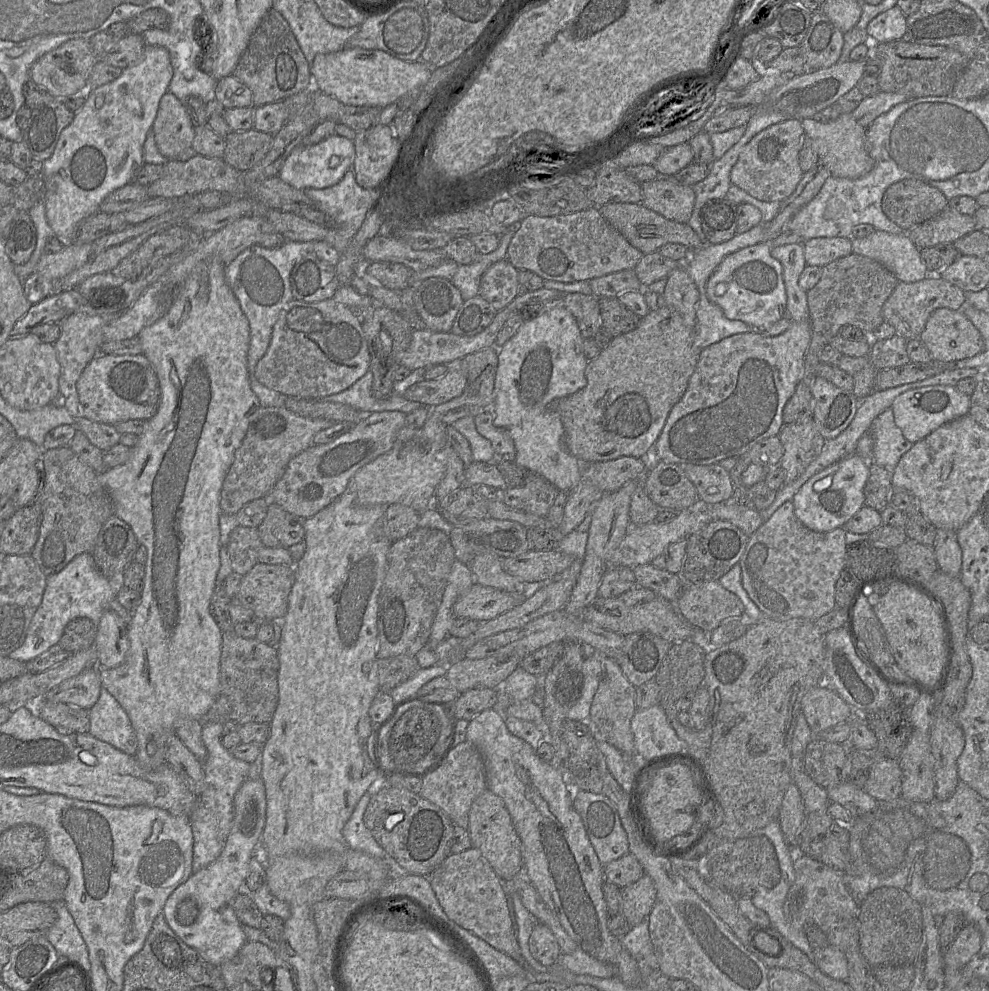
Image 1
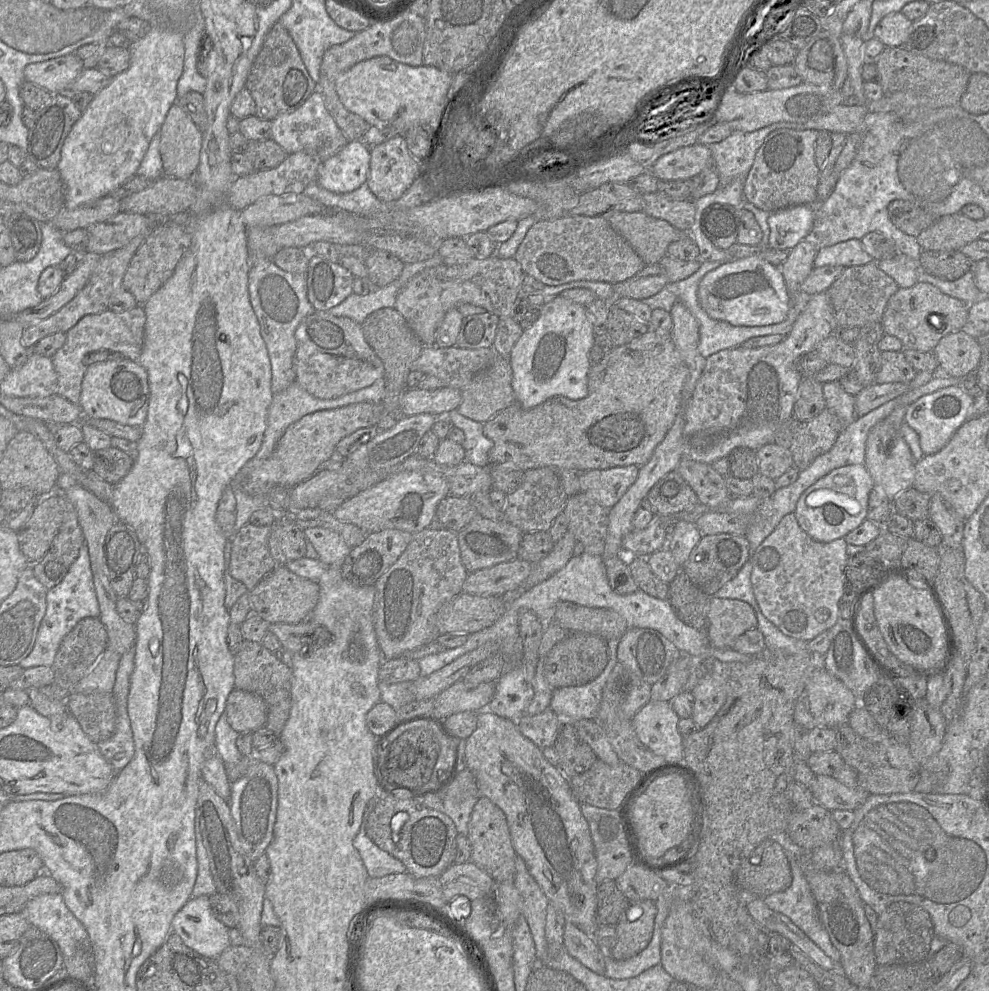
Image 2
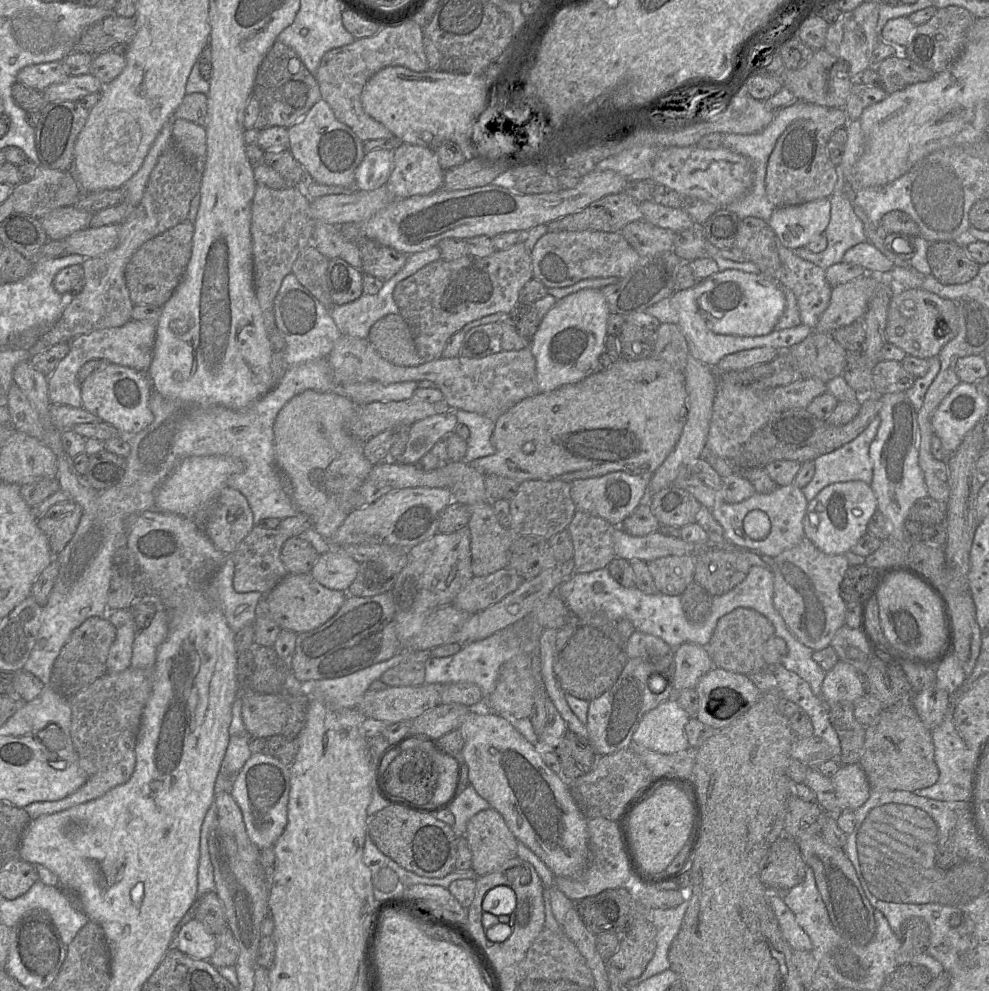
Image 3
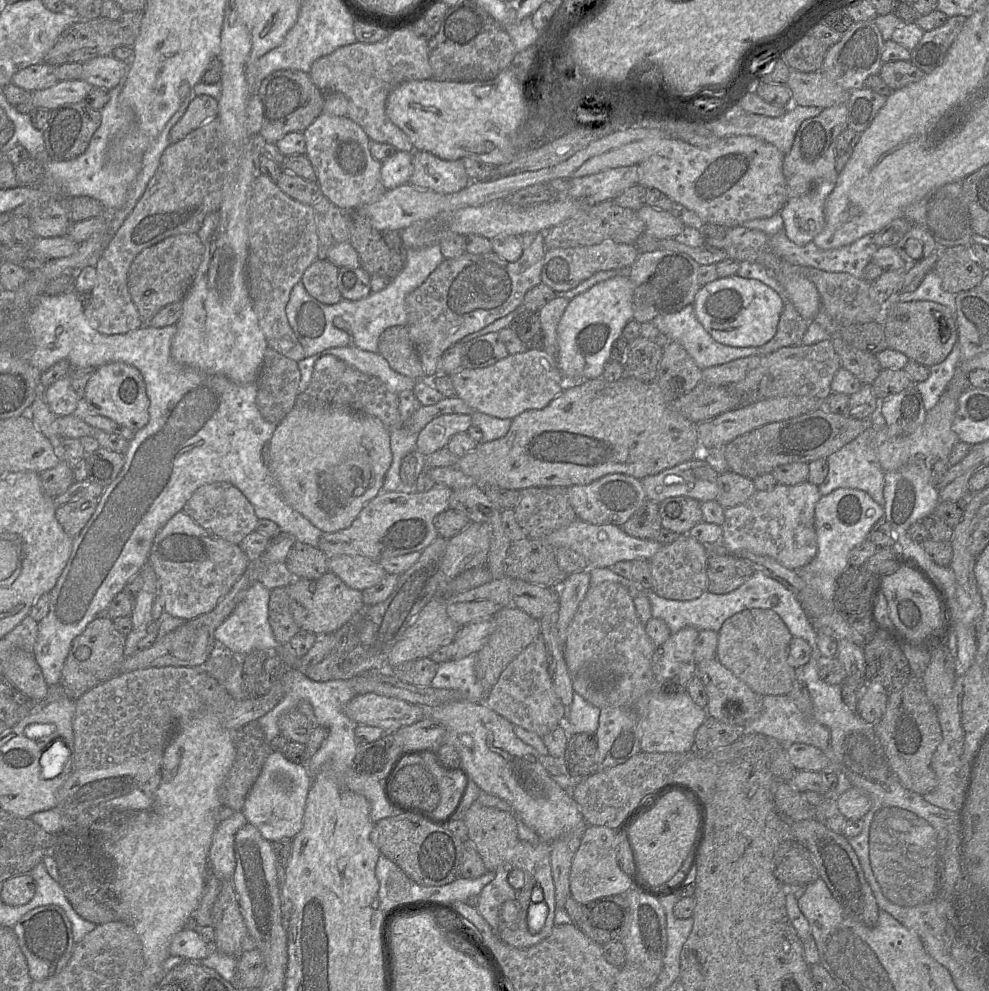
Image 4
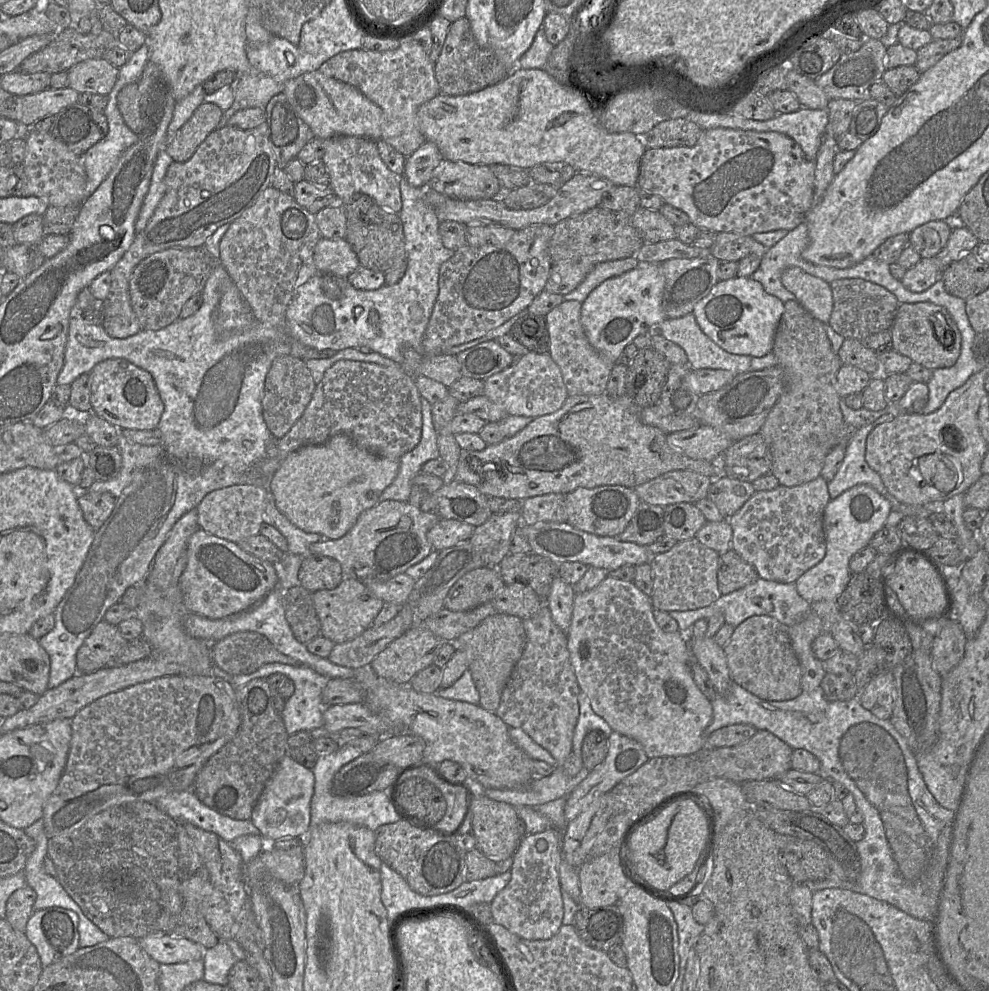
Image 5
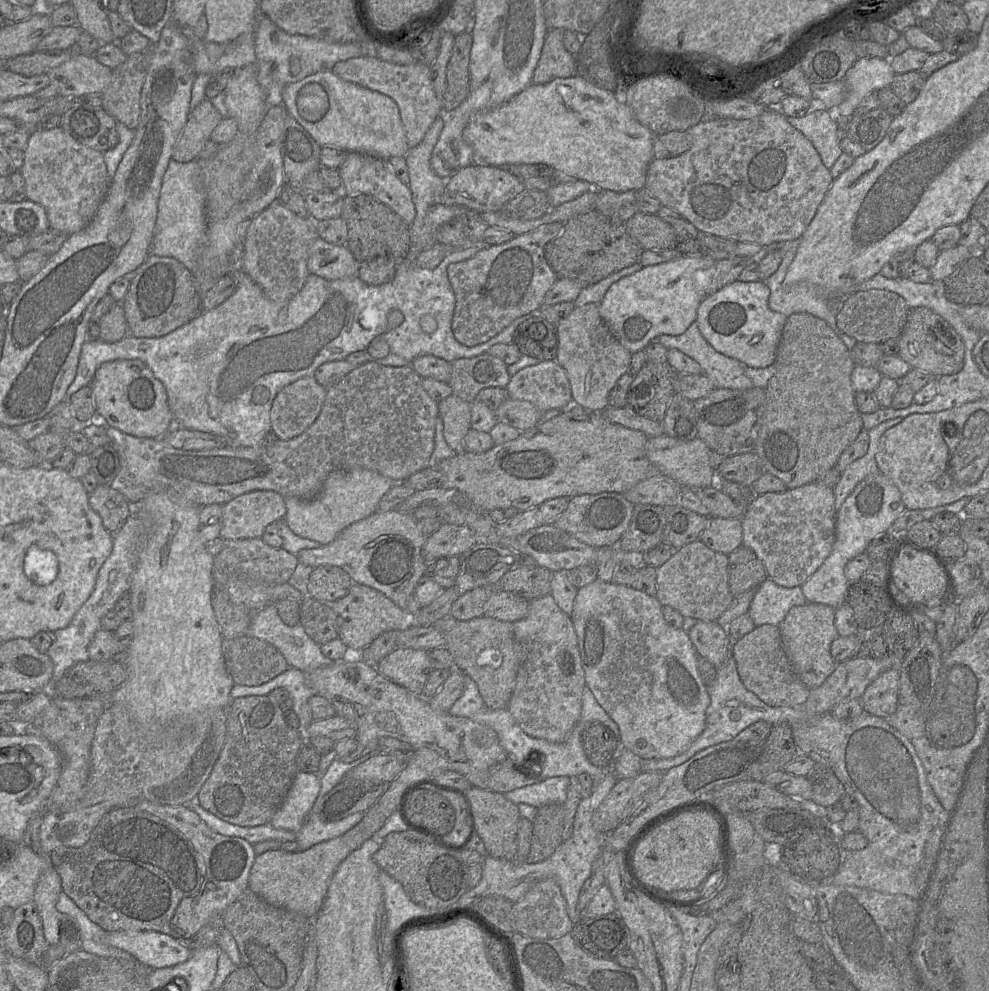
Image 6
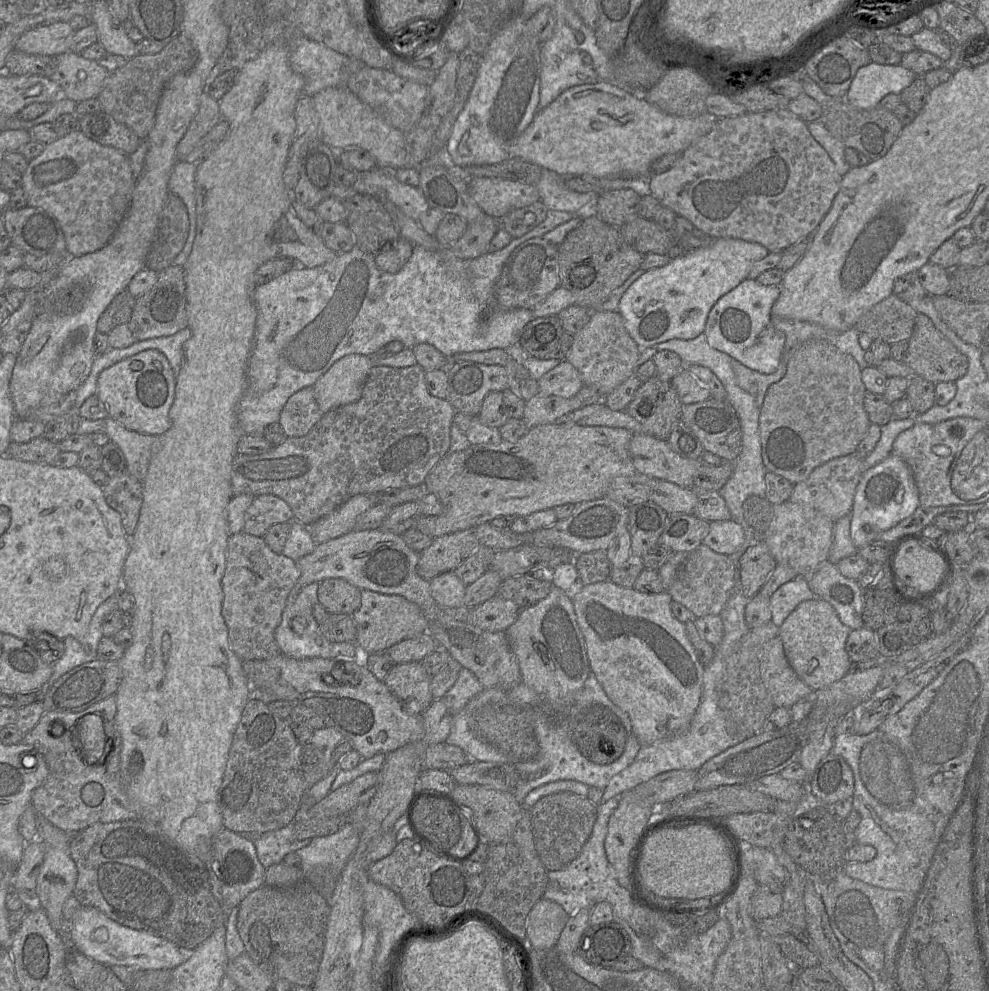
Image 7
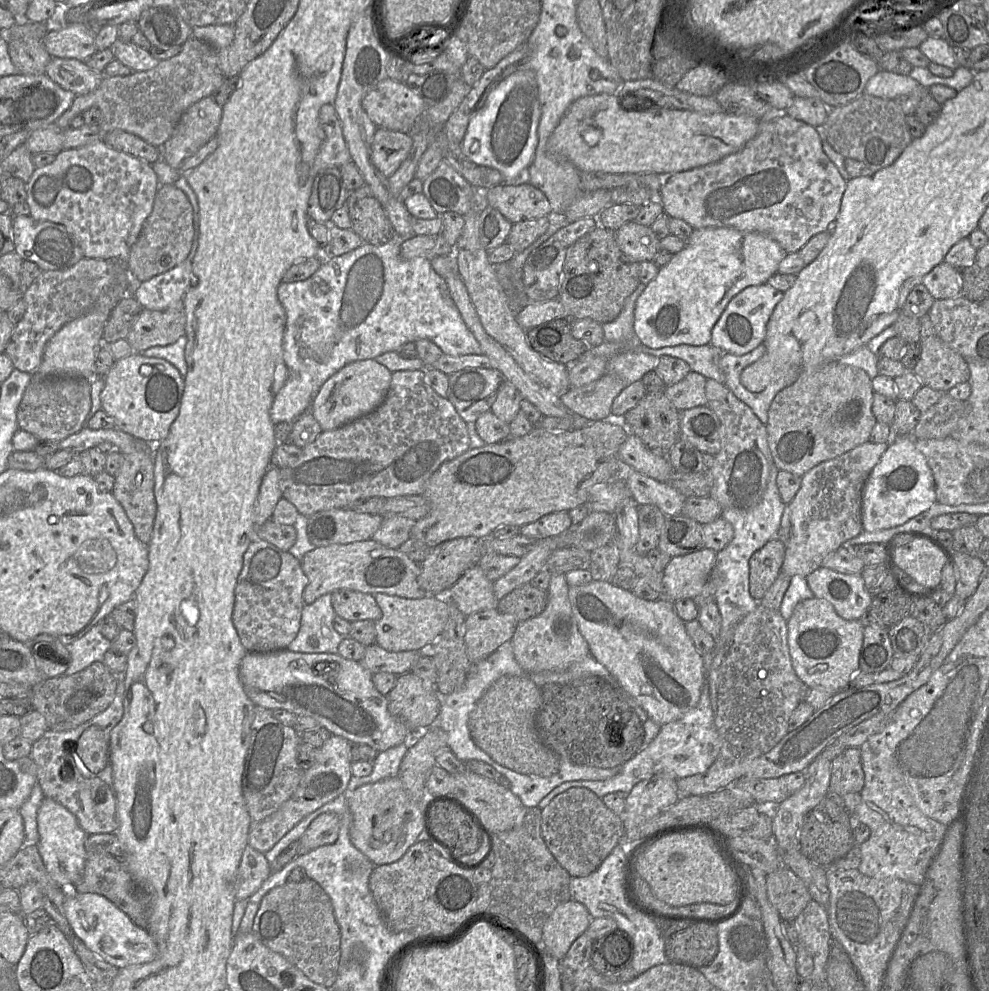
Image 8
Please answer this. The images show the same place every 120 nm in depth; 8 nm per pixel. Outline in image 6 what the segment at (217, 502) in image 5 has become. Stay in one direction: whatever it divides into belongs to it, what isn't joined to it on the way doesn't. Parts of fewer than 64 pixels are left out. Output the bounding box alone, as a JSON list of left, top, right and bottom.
[221,490,286,539]

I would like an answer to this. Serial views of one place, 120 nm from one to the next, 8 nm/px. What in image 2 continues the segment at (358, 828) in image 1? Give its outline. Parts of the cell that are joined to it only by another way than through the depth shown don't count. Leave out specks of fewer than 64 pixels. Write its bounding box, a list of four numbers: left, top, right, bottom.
[353,793,407,878]

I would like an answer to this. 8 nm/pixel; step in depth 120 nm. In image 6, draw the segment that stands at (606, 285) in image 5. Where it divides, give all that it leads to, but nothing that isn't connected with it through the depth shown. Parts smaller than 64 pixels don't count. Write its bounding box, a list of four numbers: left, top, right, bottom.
[599,254,715,354]

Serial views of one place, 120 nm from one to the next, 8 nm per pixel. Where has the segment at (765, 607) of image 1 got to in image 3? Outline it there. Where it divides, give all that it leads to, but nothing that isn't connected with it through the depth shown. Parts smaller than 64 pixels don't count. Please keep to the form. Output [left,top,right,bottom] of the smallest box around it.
[773,537,849,651]

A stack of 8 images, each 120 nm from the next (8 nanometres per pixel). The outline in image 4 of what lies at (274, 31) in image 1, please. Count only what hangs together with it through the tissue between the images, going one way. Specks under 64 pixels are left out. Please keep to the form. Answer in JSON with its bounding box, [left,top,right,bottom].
[257,69,323,144]

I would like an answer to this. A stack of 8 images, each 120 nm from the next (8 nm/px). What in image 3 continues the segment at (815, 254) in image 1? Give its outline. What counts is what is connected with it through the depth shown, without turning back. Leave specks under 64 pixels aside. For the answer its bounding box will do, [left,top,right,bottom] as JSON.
[842,242,895,275]

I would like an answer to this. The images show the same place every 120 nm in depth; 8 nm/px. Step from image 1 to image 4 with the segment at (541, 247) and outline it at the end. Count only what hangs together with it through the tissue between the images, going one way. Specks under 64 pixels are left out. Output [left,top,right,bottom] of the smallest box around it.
[541,239,639,292]

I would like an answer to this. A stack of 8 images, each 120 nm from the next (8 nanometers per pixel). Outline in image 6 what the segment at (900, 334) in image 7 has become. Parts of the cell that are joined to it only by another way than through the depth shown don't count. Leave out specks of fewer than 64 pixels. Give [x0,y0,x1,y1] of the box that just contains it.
[836,289,909,343]

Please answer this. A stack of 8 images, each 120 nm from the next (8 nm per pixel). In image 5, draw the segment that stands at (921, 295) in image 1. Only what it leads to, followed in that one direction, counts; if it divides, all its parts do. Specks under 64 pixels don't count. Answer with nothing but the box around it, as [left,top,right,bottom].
[889,302,961,369]

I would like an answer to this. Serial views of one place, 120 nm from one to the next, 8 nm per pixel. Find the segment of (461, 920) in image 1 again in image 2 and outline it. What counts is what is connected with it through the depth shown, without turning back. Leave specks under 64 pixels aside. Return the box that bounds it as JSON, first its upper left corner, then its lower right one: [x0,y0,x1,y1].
[438,861,495,903]

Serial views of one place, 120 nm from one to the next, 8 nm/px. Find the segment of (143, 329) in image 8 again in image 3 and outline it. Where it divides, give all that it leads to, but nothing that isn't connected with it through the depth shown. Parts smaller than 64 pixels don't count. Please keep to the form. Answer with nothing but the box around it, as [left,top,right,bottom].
[125,219,194,306]

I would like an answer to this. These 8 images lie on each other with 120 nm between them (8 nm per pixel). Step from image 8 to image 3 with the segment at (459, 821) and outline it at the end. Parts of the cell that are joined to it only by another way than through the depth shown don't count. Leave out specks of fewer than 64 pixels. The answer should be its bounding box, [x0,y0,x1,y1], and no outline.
[383,741,461,811]

